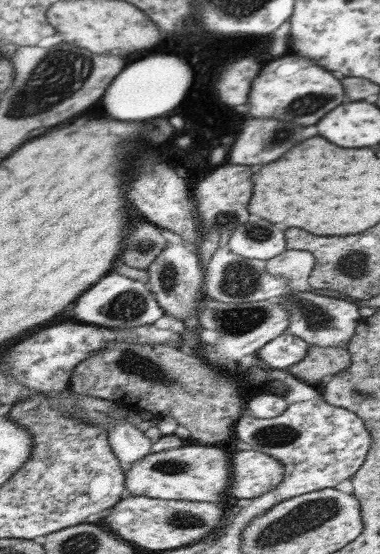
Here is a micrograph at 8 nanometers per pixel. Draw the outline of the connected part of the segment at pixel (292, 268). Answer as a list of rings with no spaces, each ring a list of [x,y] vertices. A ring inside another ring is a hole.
[[[286,250],[267,259],[266,273],[279,275],[292,283],[294,290],[310,290],[307,277],[314,267],[314,257],[306,251]]]

